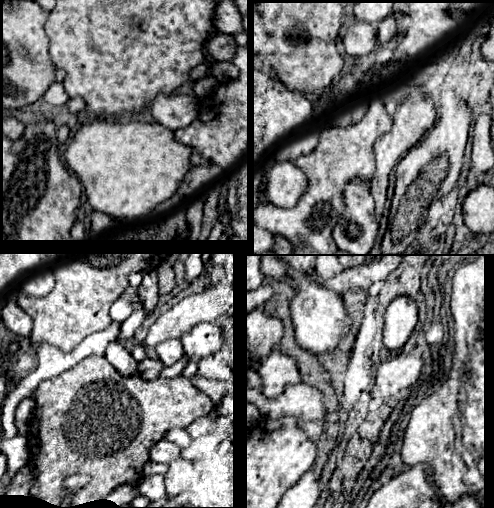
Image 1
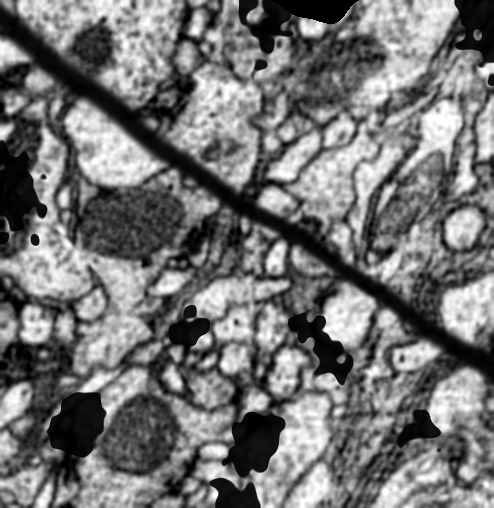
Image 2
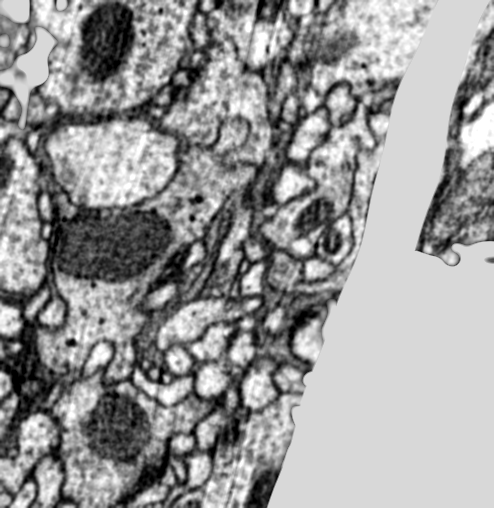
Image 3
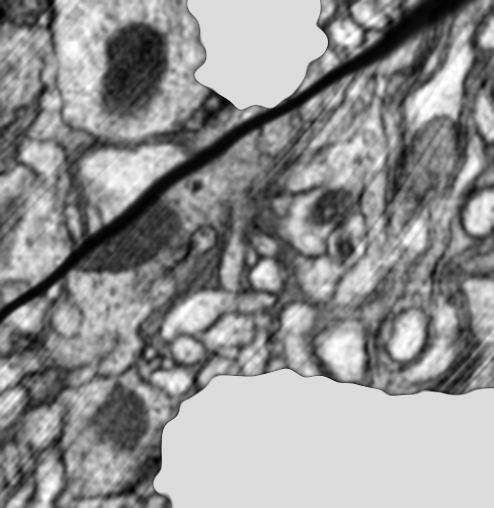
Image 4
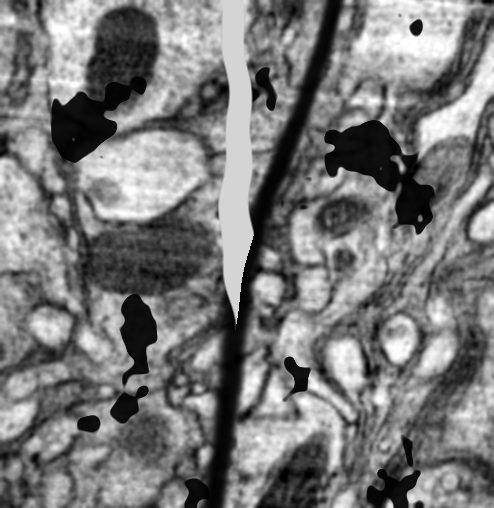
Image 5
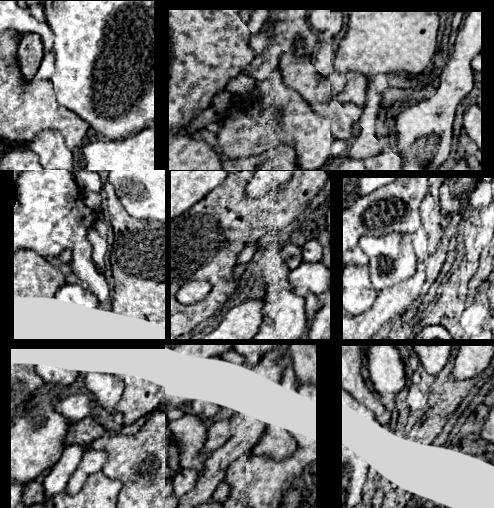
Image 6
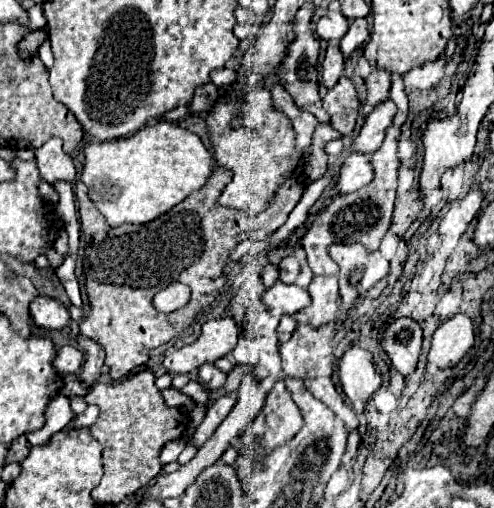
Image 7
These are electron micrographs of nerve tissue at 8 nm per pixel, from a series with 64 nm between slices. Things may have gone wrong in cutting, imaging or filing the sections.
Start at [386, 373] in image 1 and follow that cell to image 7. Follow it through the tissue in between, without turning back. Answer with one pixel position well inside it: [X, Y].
[452, 340]

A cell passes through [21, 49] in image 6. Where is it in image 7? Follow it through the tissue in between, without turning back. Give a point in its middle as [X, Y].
[31, 44]

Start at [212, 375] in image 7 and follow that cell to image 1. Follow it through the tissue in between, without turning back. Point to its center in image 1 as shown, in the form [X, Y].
[170, 352]

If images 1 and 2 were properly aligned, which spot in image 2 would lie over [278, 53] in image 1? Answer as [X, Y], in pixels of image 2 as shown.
[233, 44]

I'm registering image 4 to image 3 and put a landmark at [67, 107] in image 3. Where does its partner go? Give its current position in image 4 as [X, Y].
[94, 129]

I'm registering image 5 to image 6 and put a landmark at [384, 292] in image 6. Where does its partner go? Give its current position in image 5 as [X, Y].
[342, 289]

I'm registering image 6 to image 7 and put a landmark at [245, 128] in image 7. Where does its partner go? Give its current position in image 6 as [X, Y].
[265, 136]

